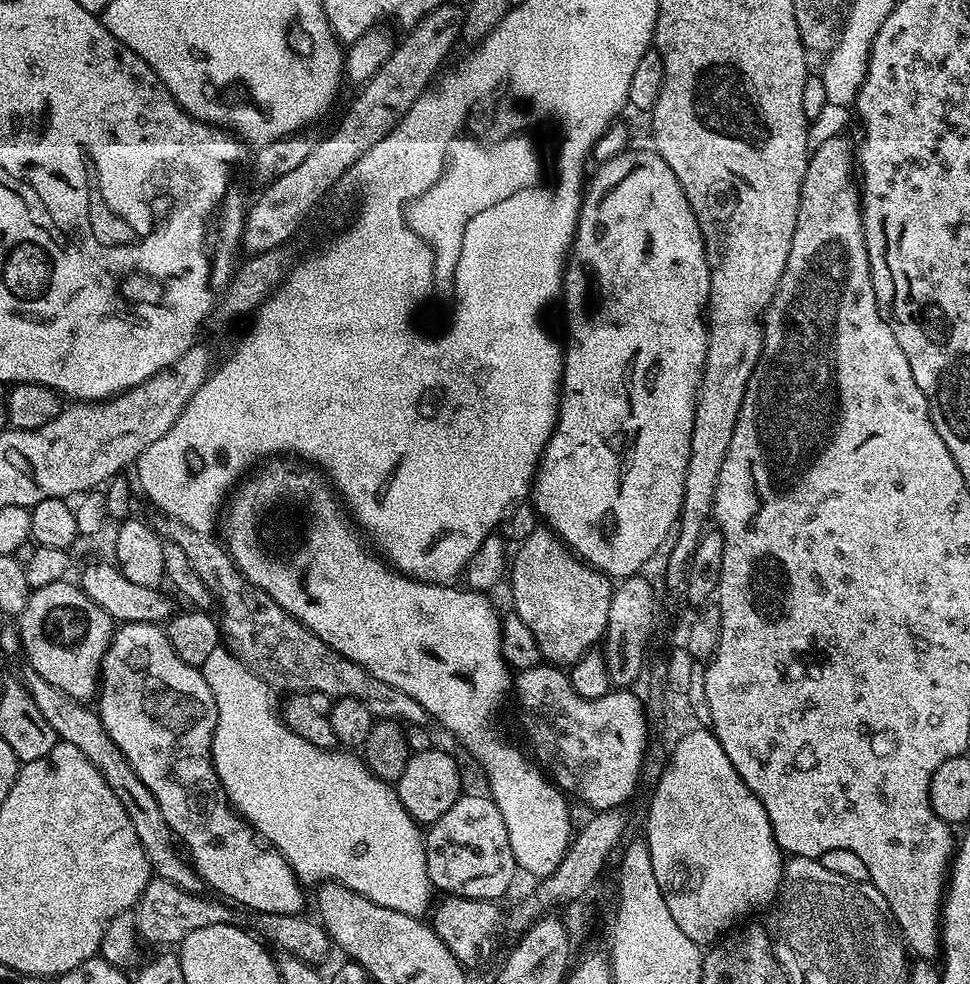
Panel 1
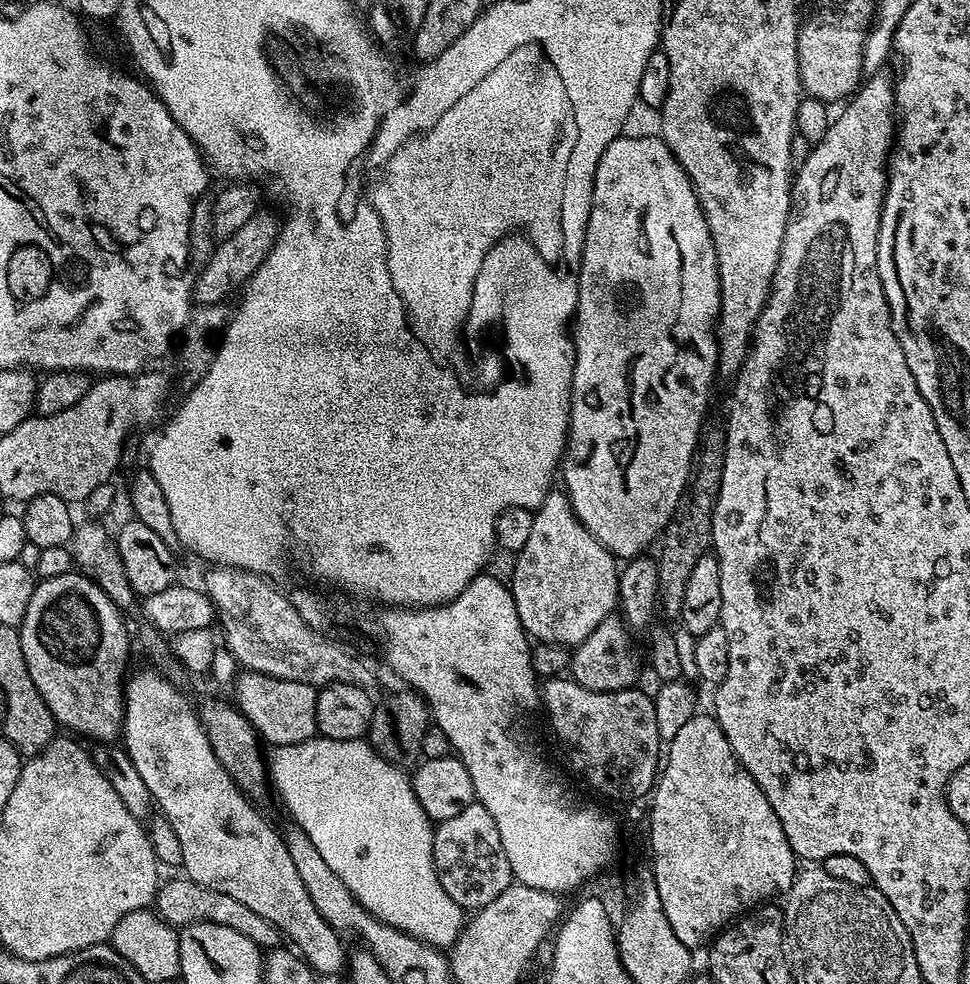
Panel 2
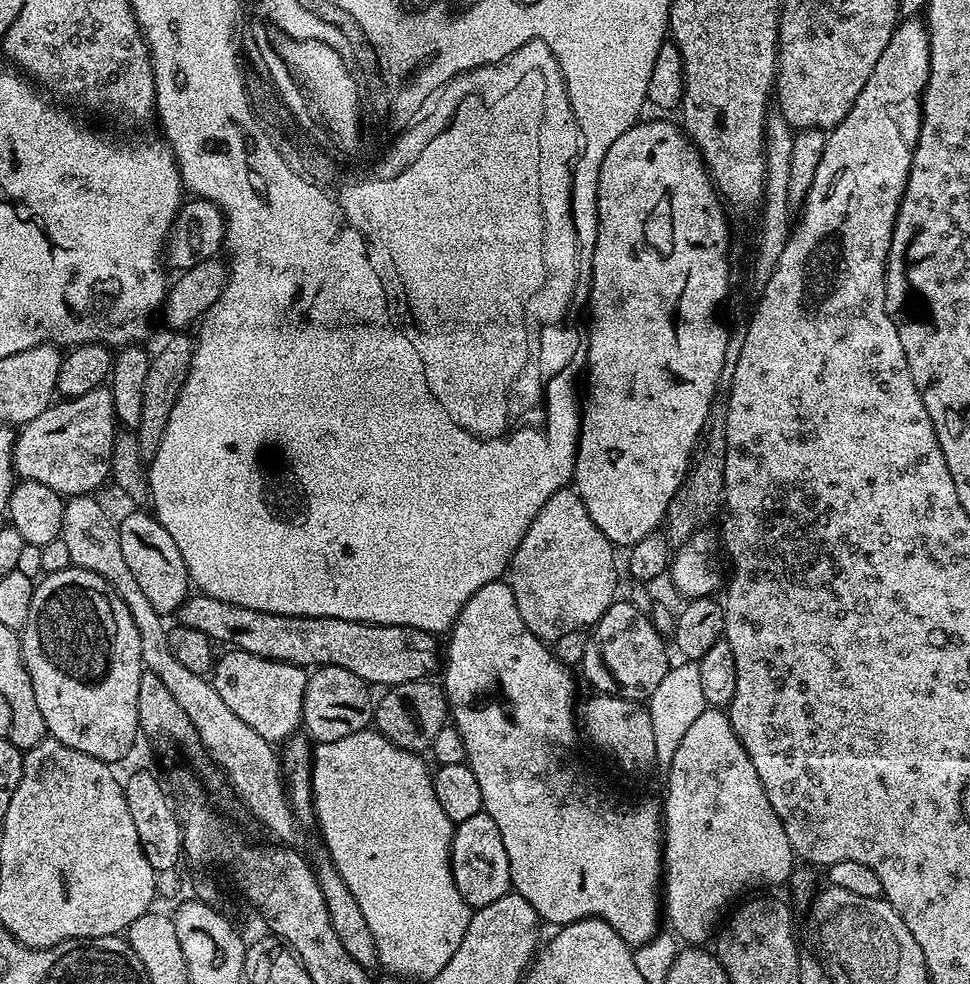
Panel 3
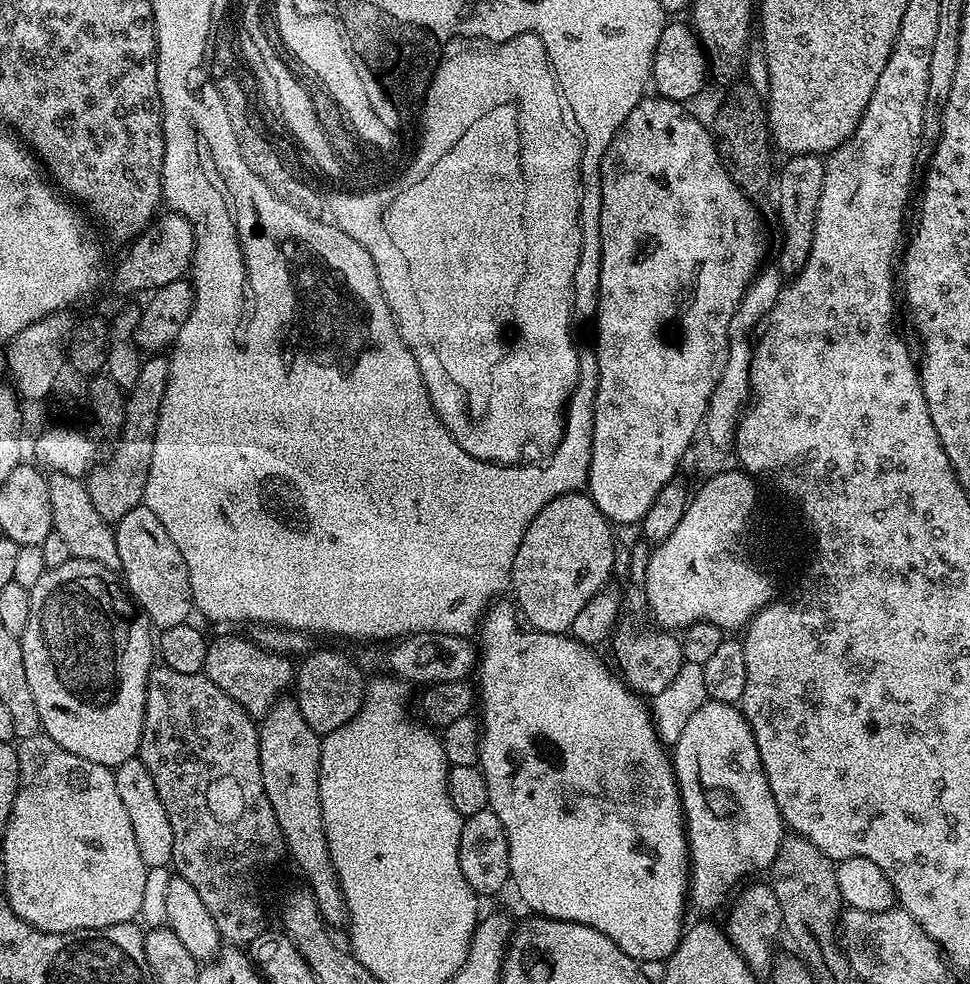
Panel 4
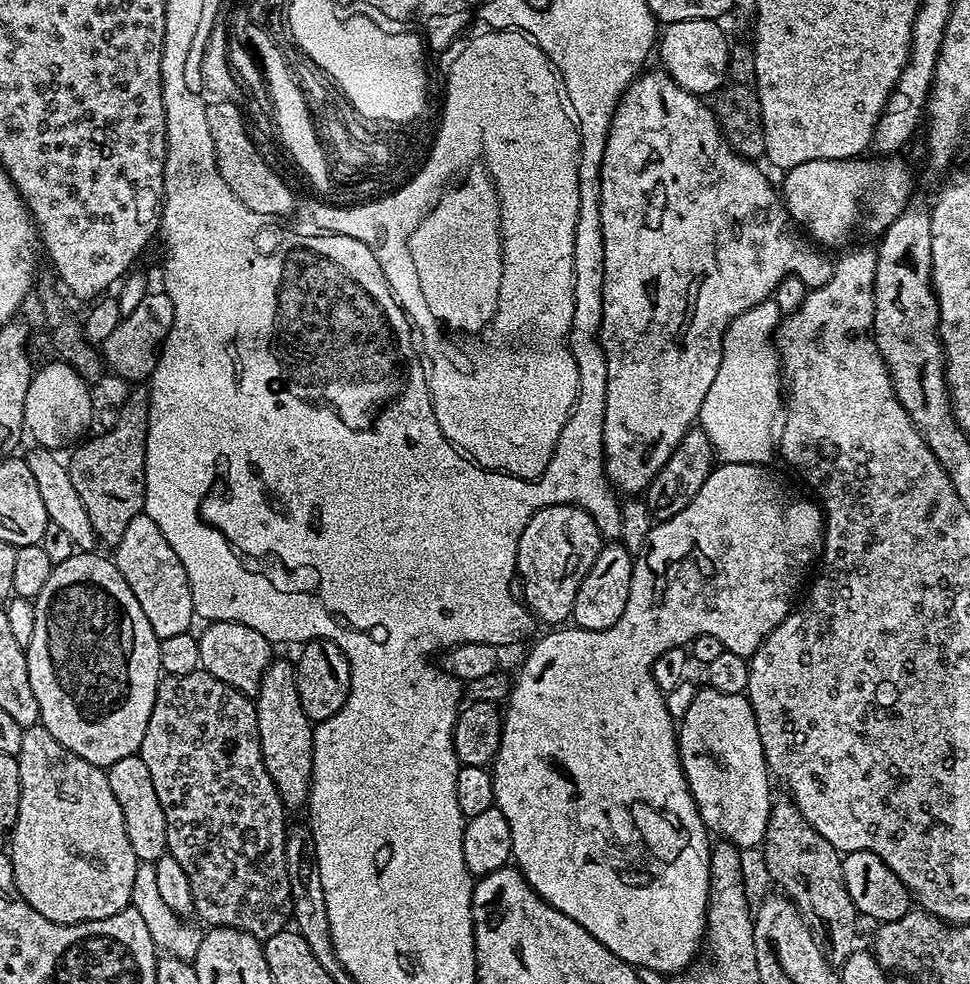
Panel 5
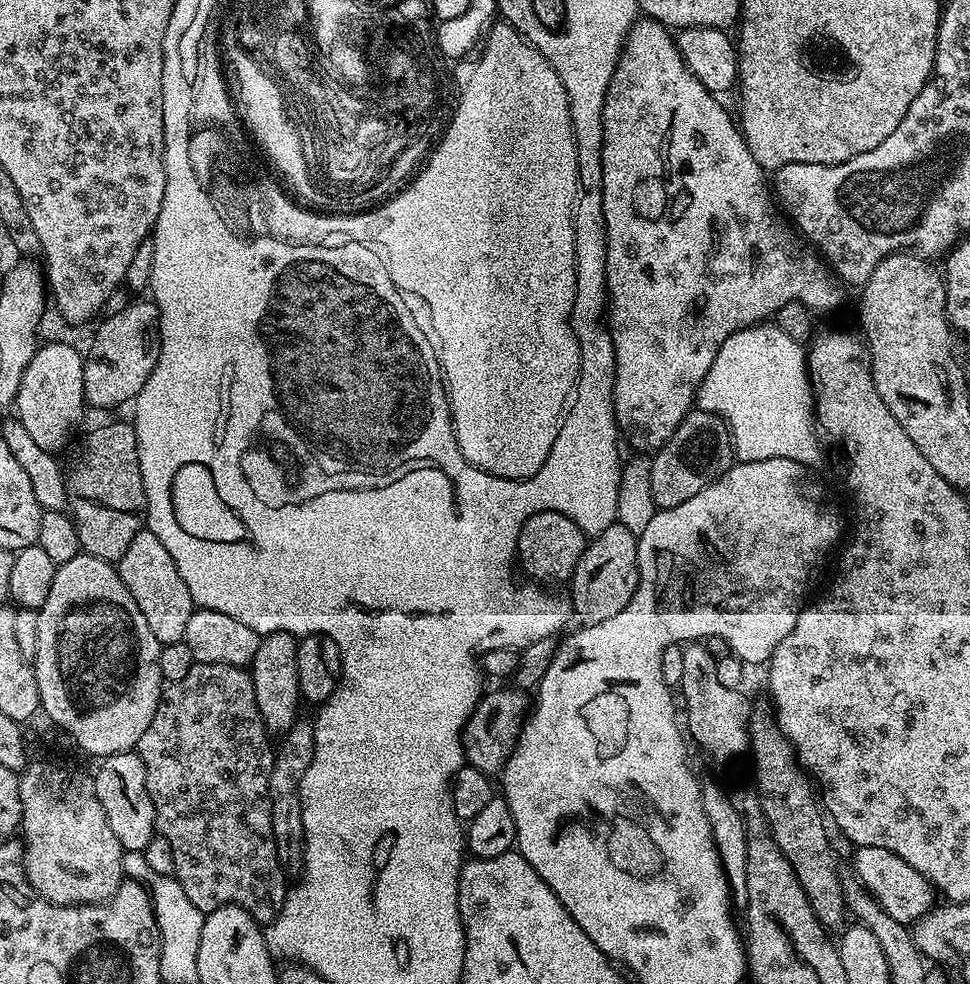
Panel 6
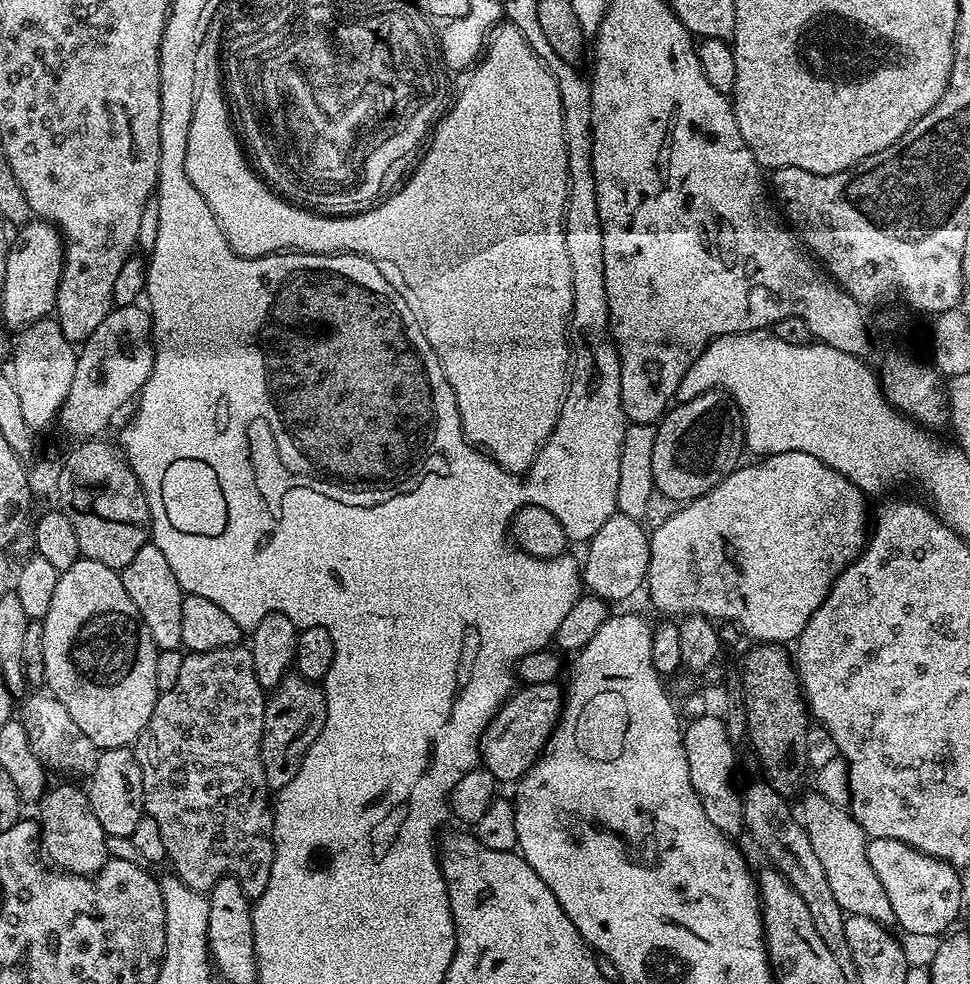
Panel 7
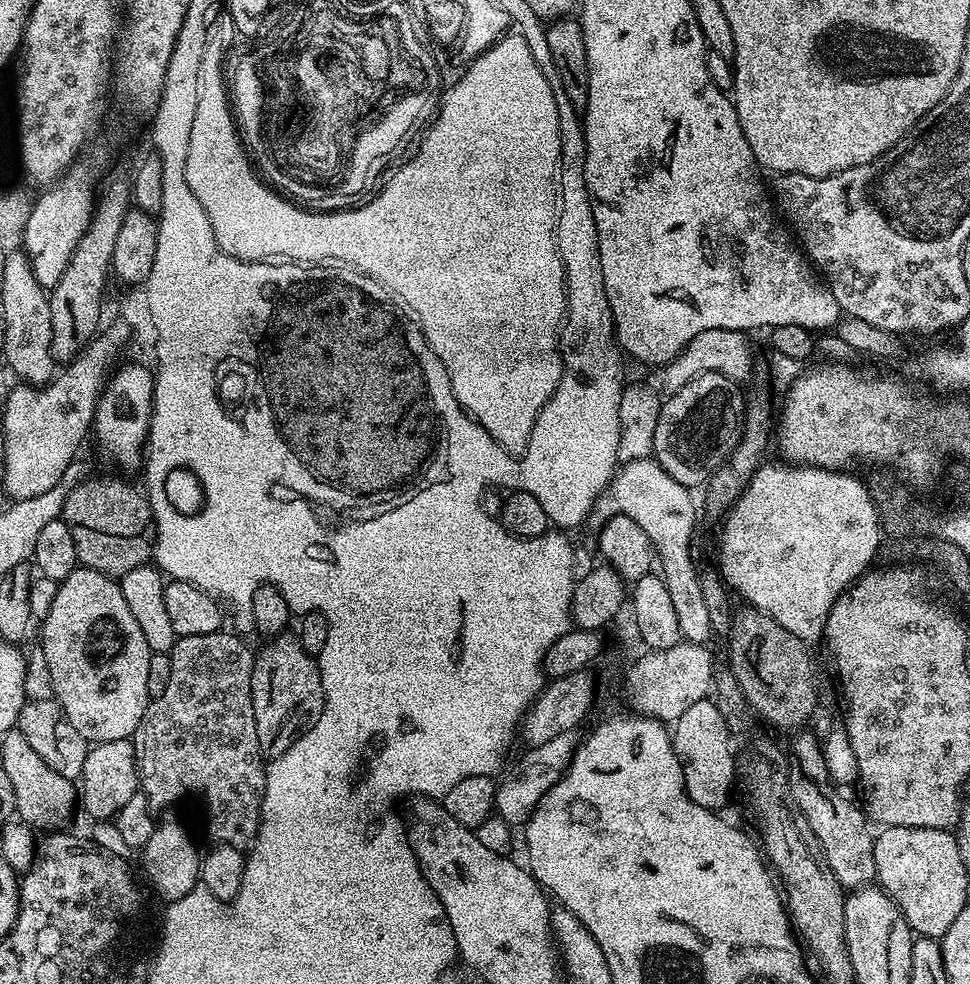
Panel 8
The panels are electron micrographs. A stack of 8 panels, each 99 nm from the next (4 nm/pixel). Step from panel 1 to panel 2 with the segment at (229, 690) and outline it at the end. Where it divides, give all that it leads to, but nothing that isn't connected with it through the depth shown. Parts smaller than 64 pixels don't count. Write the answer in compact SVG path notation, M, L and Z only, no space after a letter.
M364 738L316 743L282 746L270 756L270 784L276 787L285 810L292 815L291 823L308 835L326 866L342 878L371 916L408 936L424 940L431 948L451 949L465 926L466 912L442 890L442 882L438 882L432 861L434 821L418 802L409 773L383 760Z

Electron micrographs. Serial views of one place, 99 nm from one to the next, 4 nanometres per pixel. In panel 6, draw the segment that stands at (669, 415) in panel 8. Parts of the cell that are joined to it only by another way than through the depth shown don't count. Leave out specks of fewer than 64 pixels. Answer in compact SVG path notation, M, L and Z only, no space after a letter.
M693 407L678 422L674 434L651 457L650 484L657 509L682 506L686 498L694 498L698 490L714 483L734 463L732 432L718 414Z

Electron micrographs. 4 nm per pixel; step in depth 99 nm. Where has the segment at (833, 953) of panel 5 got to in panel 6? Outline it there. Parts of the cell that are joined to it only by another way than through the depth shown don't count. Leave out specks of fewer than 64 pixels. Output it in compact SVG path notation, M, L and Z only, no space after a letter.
M757 703L753 707L749 739L752 772L756 775L754 787L774 842L790 862L818 922L825 930L839 929L846 917L844 880L836 870L836 858L832 854L832 844L828 841L829 825L818 803L817 793L816 796L812 793L813 781L804 765L797 760L795 746L776 725L775 715L767 703Z

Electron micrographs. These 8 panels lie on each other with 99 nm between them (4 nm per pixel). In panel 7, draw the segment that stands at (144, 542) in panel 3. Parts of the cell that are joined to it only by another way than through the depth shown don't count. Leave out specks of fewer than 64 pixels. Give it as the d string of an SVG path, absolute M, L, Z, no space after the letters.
M151 542L142 546L134 559L120 572L122 586L126 586L126 594L130 594L130 602L138 606L138 614L142 614L142 622L146 622L146 630L150 630L150 638L154 638L159 650L174 650L182 645L182 602L185 592L178 586L178 578L174 578L174 570L166 563L162 550Z

